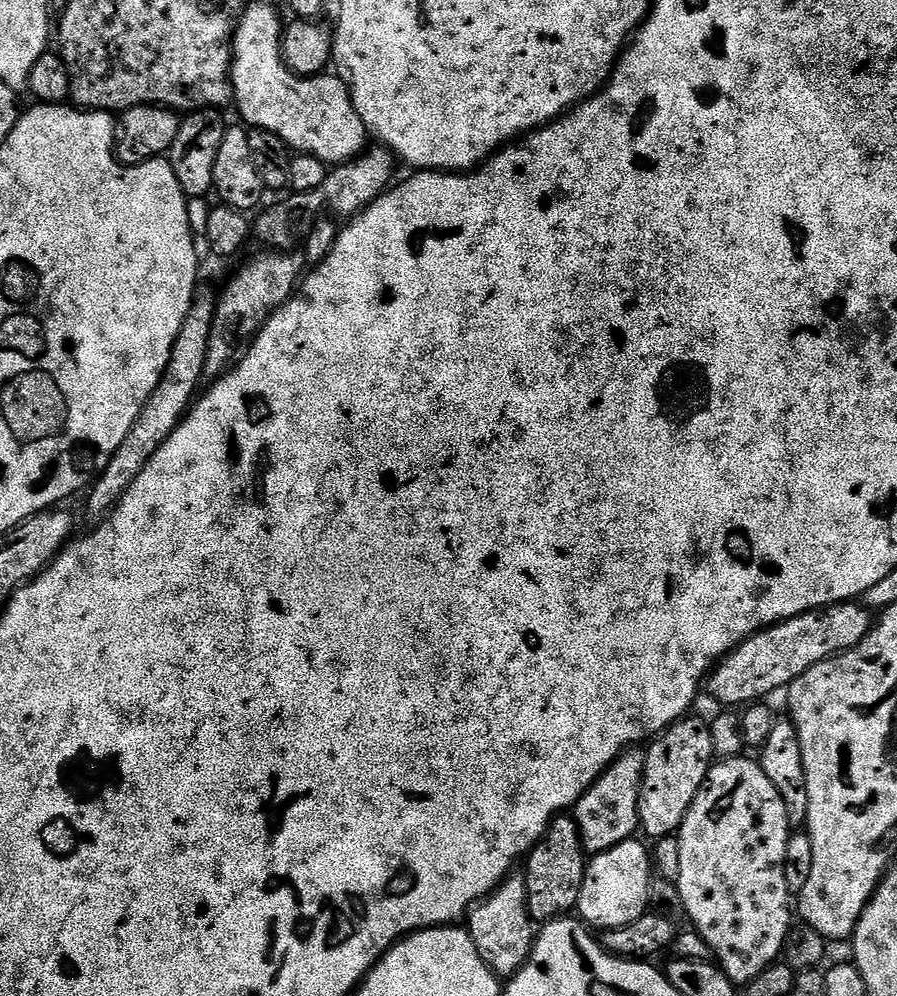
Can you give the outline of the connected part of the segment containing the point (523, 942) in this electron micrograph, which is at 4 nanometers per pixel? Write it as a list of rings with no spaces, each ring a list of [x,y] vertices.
[[[509,875],[491,894],[479,901],[466,917],[466,931],[472,936],[482,962],[486,962],[490,971],[501,978],[515,976],[530,958],[534,943],[534,921],[528,912],[523,875]]]

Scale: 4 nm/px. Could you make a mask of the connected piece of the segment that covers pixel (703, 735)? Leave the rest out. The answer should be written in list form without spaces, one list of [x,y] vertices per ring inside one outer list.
[[[689,714],[655,737],[647,745],[646,751],[646,770],[638,798],[639,831],[657,841],[679,833],[694,798],[698,798],[698,790],[702,790],[708,781],[708,772],[716,756],[709,721],[699,720],[696,714]]]

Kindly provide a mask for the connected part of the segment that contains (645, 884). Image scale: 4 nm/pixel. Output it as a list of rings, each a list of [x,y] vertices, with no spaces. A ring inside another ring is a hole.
[[[640,838],[627,840],[610,850],[595,853],[587,861],[588,869],[582,882],[582,894],[575,907],[579,919],[585,925],[593,929],[600,928],[599,930],[621,928],[633,924],[649,911],[654,860],[650,855],[649,845],[647,848],[643,842],[645,843]]]

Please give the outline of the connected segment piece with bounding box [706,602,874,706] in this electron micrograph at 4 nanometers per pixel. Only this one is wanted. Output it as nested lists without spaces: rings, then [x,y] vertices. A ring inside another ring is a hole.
[[[860,602],[830,604],[827,608],[816,608],[812,612],[782,620],[756,632],[729,652],[712,669],[706,681],[706,692],[718,703],[724,704],[720,706],[744,706],[749,702],[763,701],[775,688],[787,689],[816,664],[858,646],[872,631],[873,623],[873,613]]]

